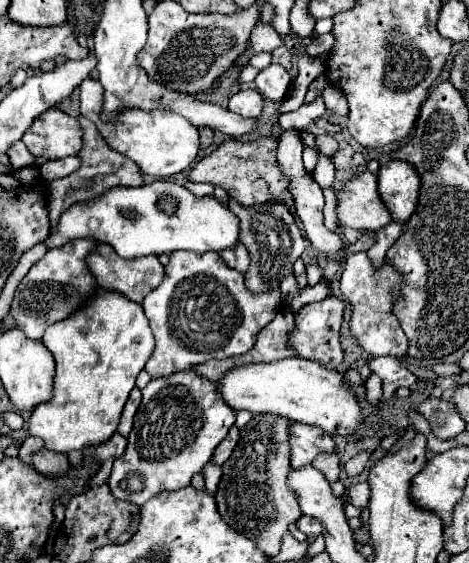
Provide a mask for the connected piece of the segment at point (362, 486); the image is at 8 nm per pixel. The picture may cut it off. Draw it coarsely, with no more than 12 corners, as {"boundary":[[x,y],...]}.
{"boundary":[[366,481],[352,485],[348,493],[356,507],[366,507],[370,487]]}

